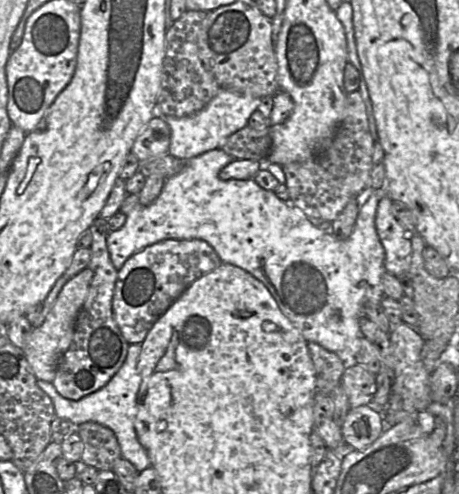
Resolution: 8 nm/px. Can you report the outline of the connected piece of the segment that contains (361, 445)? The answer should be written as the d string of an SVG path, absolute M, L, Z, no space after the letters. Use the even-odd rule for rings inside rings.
M372 406L350 408L342 426L344 441L351 450L364 450L385 430L383 413Z

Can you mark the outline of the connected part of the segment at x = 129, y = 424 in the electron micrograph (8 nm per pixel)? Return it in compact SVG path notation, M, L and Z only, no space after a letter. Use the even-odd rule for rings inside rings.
M141 343L130 344L125 361L110 381L101 389L79 400L66 399L57 392L53 383L37 380L38 387L50 397L56 417L68 420L75 426L85 422L95 422L110 428L119 442L121 457L132 463L139 473L151 466L149 455L139 442L135 429L137 394L141 384L141 374L139 372L141 348Z

